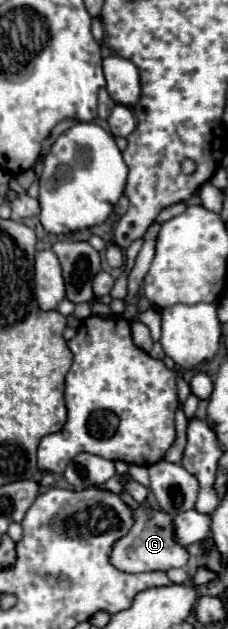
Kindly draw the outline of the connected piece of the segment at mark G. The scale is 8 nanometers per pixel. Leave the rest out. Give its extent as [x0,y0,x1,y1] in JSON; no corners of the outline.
[109,503,189,573]

